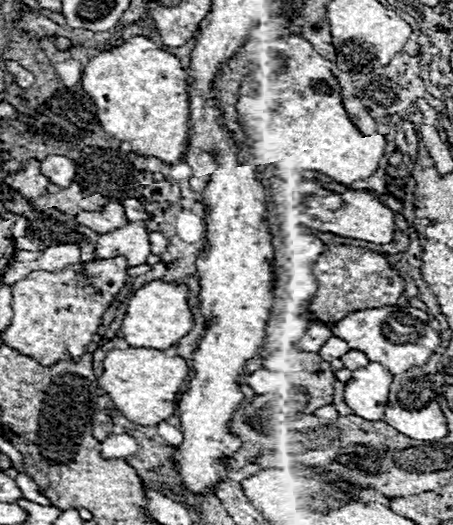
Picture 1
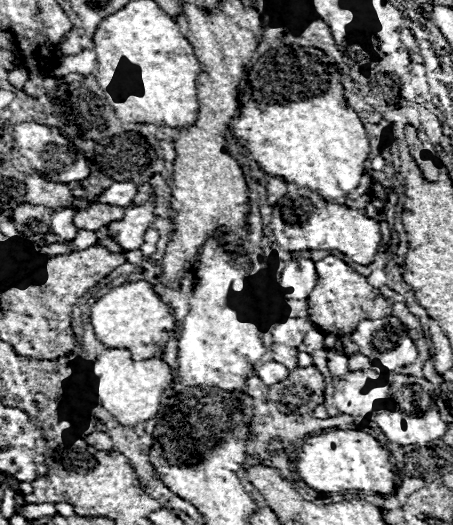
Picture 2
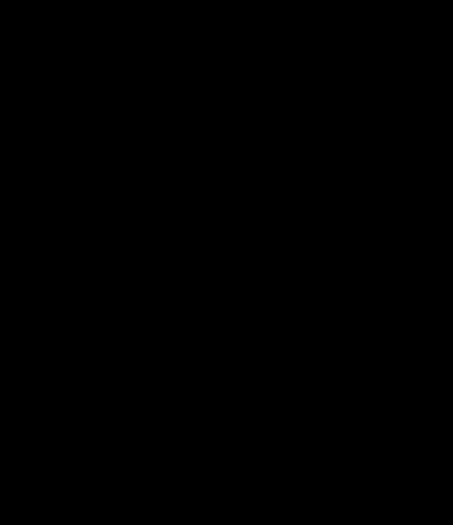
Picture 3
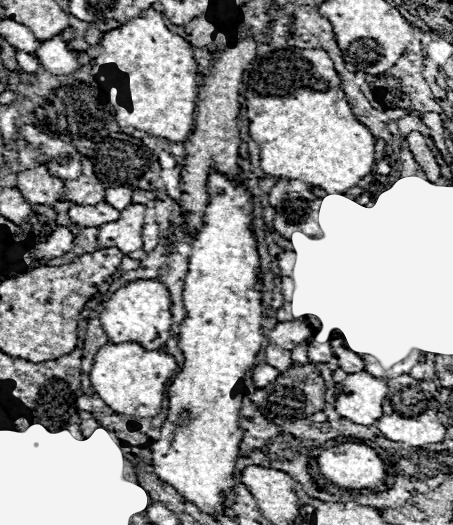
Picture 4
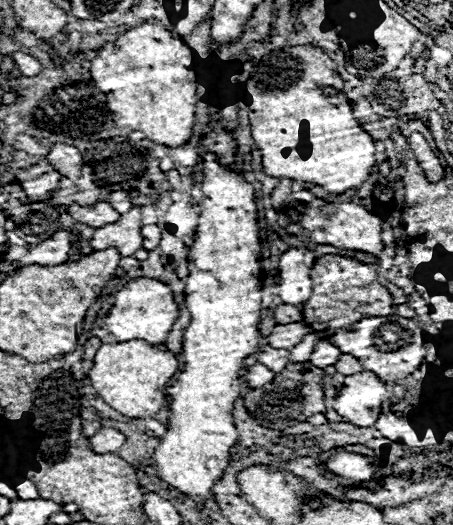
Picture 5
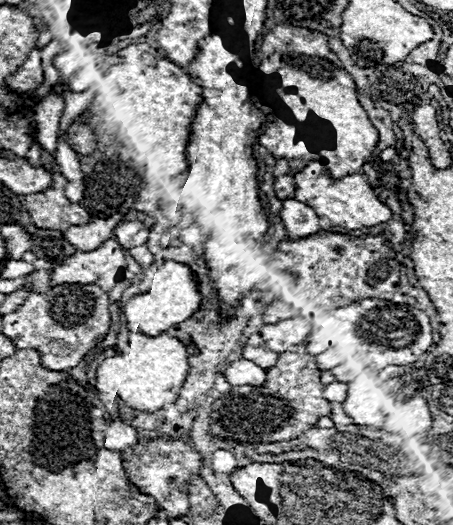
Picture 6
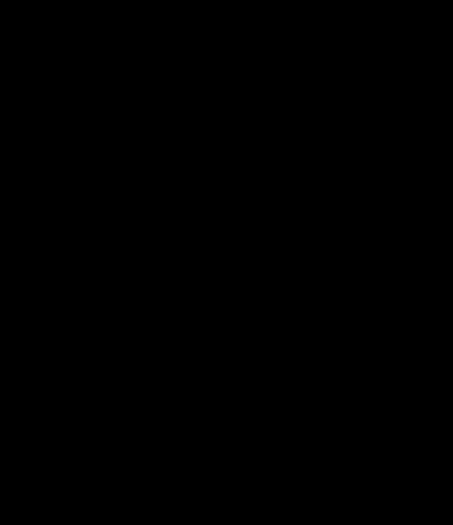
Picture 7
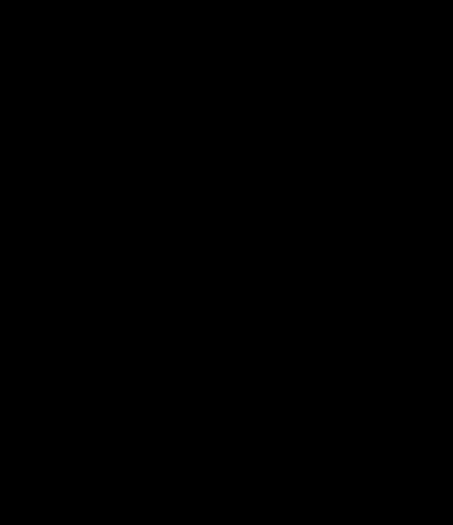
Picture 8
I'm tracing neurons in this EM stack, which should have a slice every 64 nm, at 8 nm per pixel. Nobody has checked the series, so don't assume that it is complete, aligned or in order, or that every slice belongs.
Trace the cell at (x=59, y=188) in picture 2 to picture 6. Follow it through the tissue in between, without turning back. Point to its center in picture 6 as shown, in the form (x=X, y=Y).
(x=18, y=175)

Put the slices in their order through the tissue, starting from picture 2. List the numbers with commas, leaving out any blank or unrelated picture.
2, 4, 5, 1, 6

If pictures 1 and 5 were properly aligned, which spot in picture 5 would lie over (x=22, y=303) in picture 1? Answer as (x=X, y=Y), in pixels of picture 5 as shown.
(x=12, y=297)

